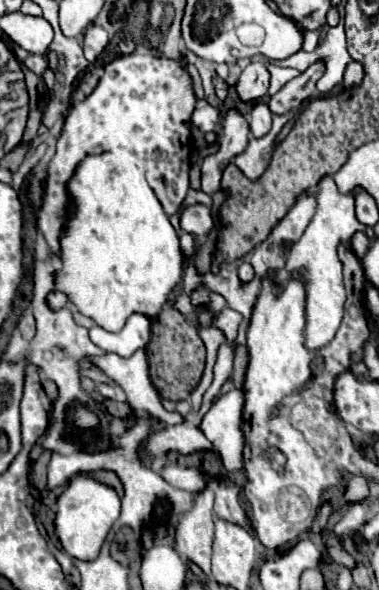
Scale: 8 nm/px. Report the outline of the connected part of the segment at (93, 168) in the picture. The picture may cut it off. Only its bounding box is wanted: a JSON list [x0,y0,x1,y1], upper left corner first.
[54,152,182,332]

